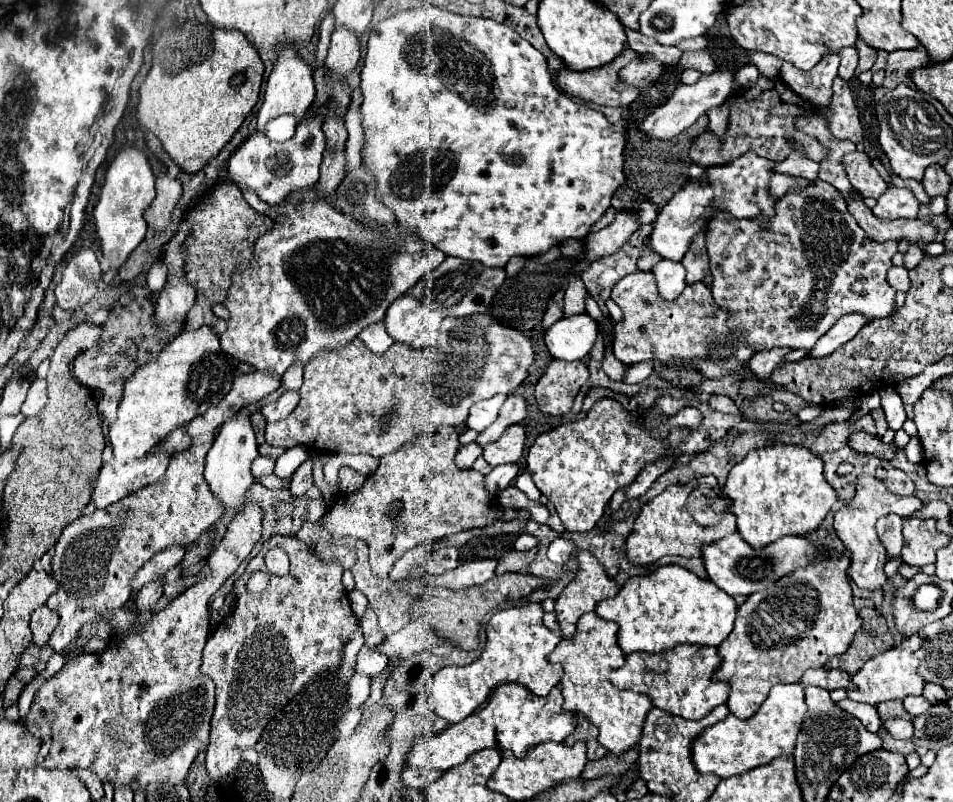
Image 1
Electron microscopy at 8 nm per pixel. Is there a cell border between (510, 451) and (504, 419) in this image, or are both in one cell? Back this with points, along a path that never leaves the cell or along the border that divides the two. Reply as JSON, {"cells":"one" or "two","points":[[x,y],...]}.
{"cells":"two","points":[[483,448],[488,443],[493,443],[494,441],[497,441],[502,436],[502,433],[509,426],[514,426],[515,424],[522,423]]}

